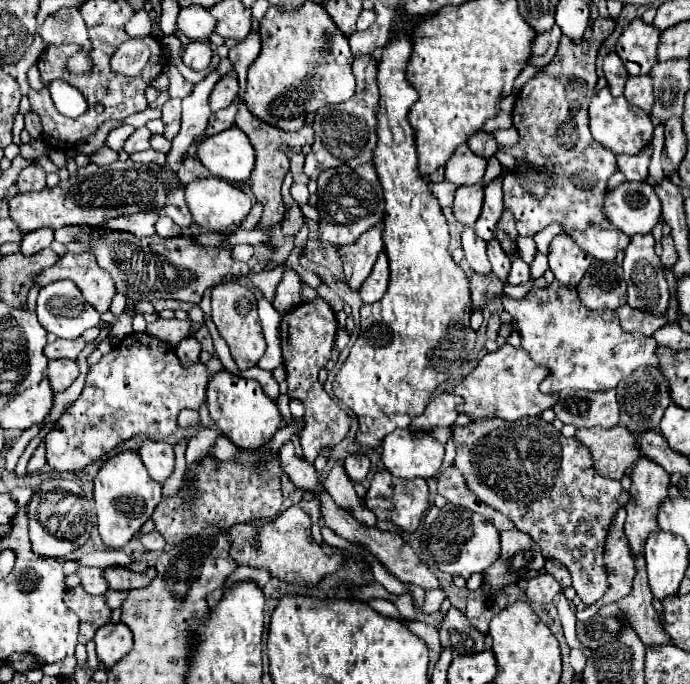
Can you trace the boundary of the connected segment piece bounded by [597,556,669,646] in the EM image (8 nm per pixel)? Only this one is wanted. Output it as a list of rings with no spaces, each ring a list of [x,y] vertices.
[[[643,556],[635,558],[635,566],[637,566],[637,576],[635,576],[635,582],[633,582],[633,592],[615,602],[615,604],[605,604],[599,608],[599,616],[607,618],[607,616],[617,616],[619,614],[627,614],[631,626],[635,628],[635,632],[639,634],[641,642],[645,646],[651,646],[651,644],[667,644],[669,638],[667,638],[667,632],[663,632],[663,626],[661,626],[661,620],[653,608],[653,596],[651,596],[651,590],[649,590],[649,584],[647,584],[647,572],[645,572],[645,560]]]

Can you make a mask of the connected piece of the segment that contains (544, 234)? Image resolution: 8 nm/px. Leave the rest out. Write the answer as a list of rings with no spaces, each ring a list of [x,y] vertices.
[[[549,224],[545,230],[541,230],[541,232],[535,236],[537,250],[539,250],[541,254],[545,254],[545,256],[547,256],[551,240],[553,240],[557,234],[561,234],[561,232],[563,232],[563,230],[561,230],[561,226],[559,226],[559,224]]]

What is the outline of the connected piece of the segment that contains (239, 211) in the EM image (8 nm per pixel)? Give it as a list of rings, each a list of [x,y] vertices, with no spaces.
[[[197,178],[185,184],[185,200],[193,220],[209,232],[233,232],[251,210],[251,198],[221,178]]]

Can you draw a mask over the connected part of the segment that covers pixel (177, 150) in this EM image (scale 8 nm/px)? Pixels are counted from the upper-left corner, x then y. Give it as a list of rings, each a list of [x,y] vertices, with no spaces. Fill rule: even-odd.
[[[213,70],[205,80],[201,80],[199,84],[195,84],[195,90],[183,98],[183,120],[181,120],[181,130],[179,134],[173,138],[173,146],[167,154],[167,166],[177,174],[177,170],[181,168],[183,160],[185,160],[185,152],[195,144],[197,138],[205,136],[205,128],[207,128],[207,120],[211,116],[209,110],[209,94],[213,90],[213,86],[217,84],[221,76]]]

